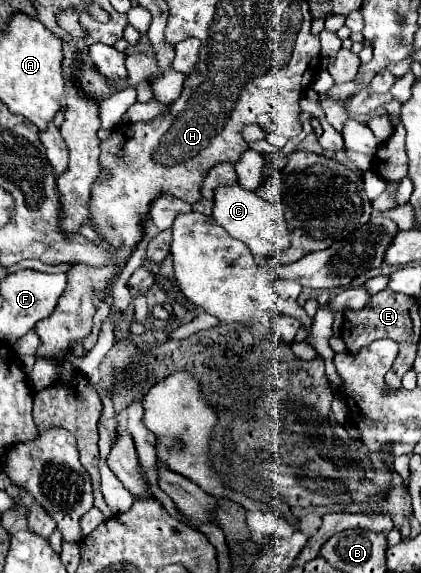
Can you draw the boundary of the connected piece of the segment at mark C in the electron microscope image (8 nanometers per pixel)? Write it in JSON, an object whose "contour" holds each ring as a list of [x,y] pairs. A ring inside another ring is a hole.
{"contour":[[[240,184],[234,186],[216,186],[214,188],[214,208],[212,218],[216,224],[220,224],[232,238],[242,240],[256,258],[270,258],[278,256],[288,244],[290,244],[290,232],[286,226],[284,208],[278,202],[272,203],[256,196],[256,192],[250,192],[242,188]]]}

